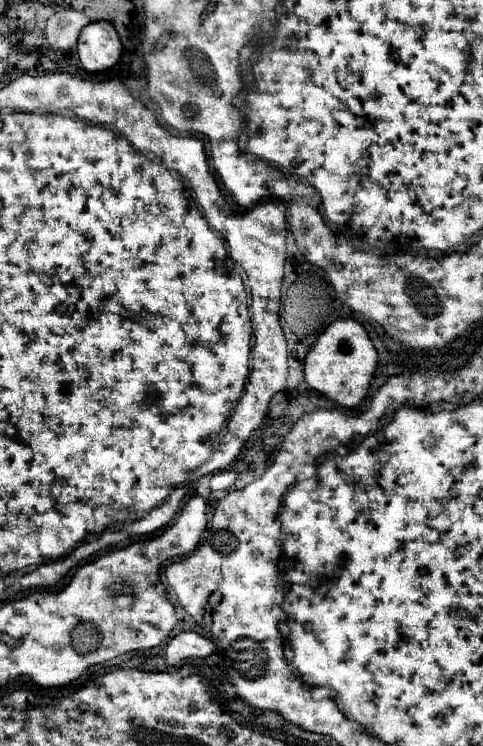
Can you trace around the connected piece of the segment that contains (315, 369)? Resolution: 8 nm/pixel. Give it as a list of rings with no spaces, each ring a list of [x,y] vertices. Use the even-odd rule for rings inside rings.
[[[354,318],[336,320],[318,336],[310,352],[306,354],[304,378],[312,390],[328,396],[340,406],[356,408],[370,388],[376,362],[378,362],[378,354],[364,326]]]

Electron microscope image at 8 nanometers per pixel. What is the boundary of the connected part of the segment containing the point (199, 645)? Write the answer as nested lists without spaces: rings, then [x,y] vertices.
[[[182,632],[174,636],[166,646],[166,662],[168,666],[178,666],[186,658],[206,658],[214,652],[214,644],[196,634],[196,632]]]

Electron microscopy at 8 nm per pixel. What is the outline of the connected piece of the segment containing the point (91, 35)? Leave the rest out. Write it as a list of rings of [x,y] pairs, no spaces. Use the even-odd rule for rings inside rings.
[[[106,20],[88,24],[78,40],[78,56],[86,72],[112,68],[122,54],[122,42],[114,26]]]

